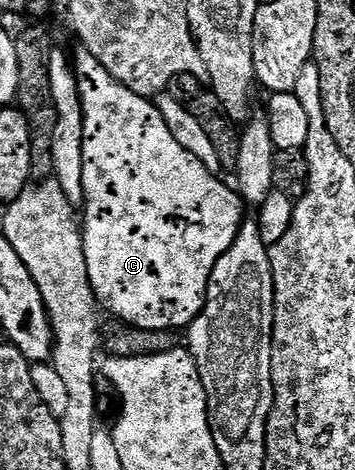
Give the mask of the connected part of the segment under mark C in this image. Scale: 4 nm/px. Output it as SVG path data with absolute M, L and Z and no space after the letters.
M79 51L73 57L73 68L75 78L79 84L81 95L81 107L83 108L83 200L85 210L81 217L81 228L83 230L83 246L85 247L85 263L89 267L89 283L95 292L96 302L104 310L112 314L112 318L124 321L126 325L136 325L142 329L170 329L172 331L183 331L190 326L191 322L199 316L203 310L203 303L207 300L207 285L211 282L213 267L233 247L235 237L239 234L239 228L245 220L245 202L234 188L231 189L214 173L210 173L197 158L177 139L173 139L173 131L165 123L158 104L154 100L137 95L129 91L120 81L115 81L109 71L95 56L86 51Z

